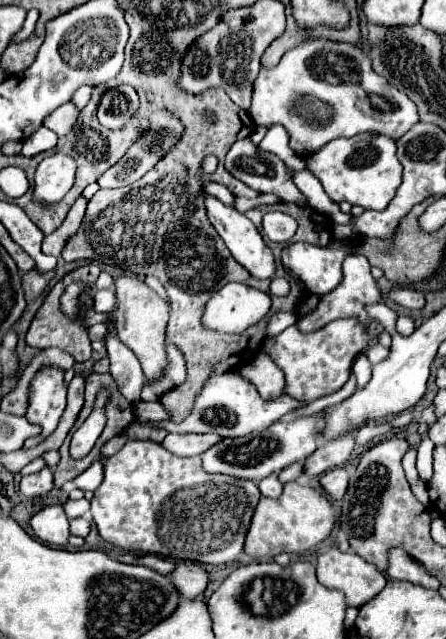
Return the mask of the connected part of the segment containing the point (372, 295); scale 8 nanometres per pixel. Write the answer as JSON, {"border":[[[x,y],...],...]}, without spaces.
{"border":[[[349,255],[342,264],[342,270],[343,279],[339,286],[330,292],[330,294],[324,294],[322,302],[318,304],[318,308],[312,314],[298,318],[296,326],[300,331],[304,333],[316,332],[322,326],[326,326],[326,324],[330,324],[330,322],[334,322],[338,318],[356,318],[364,326],[372,324],[372,318],[366,312],[366,306],[378,304],[382,296],[380,296],[380,290],[376,286],[376,280],[372,278],[370,262],[366,260],[366,256]]]}

